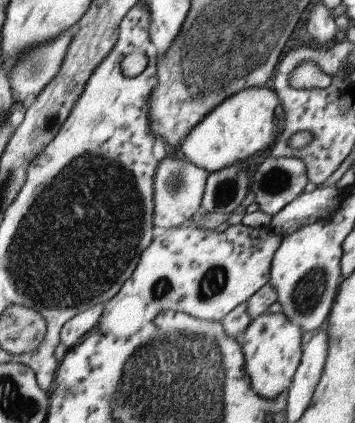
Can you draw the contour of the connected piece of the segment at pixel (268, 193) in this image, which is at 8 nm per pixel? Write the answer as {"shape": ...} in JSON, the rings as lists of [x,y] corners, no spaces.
{"shape":[[[268,157],[260,162],[254,172],[251,177],[250,191],[254,193],[259,209],[271,217],[289,205],[289,202],[303,191],[303,187],[308,181],[304,163],[297,158]]]}

